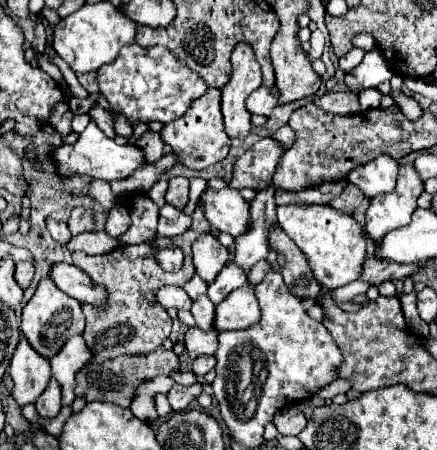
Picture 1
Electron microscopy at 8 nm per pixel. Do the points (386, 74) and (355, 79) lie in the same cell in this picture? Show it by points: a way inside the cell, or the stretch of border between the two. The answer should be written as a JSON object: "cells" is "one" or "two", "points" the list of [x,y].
{"cells":"one","points":[[369,72]]}

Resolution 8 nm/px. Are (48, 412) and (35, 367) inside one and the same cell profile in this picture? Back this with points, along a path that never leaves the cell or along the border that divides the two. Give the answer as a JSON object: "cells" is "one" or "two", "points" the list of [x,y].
{"cells":"two","points":[[35,405],[36,400],[42,395],[52,377]]}

